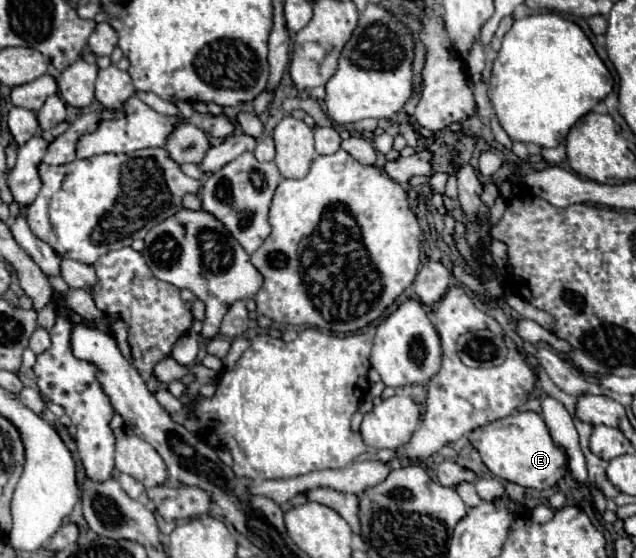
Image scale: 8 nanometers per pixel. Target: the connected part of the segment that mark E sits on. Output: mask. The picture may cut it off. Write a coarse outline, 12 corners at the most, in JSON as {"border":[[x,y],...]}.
{"border":[[516,411],[470,443],[500,479],[536,491],[566,473],[542,415]]}

